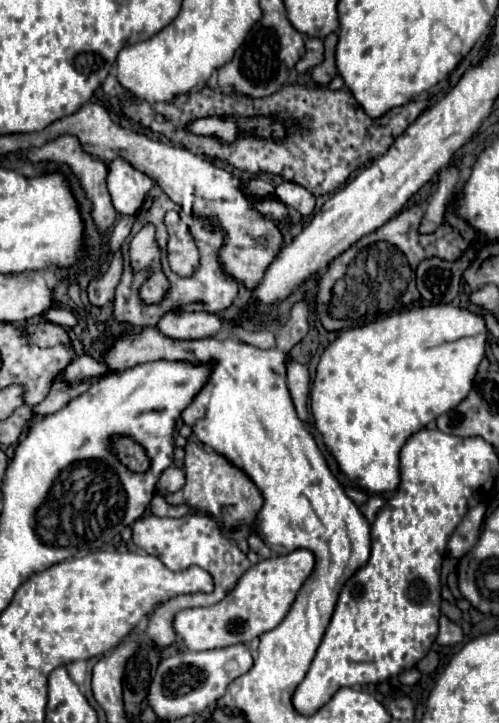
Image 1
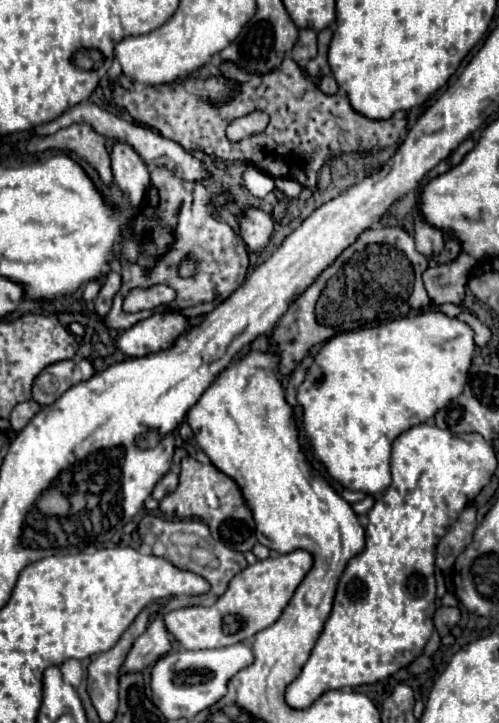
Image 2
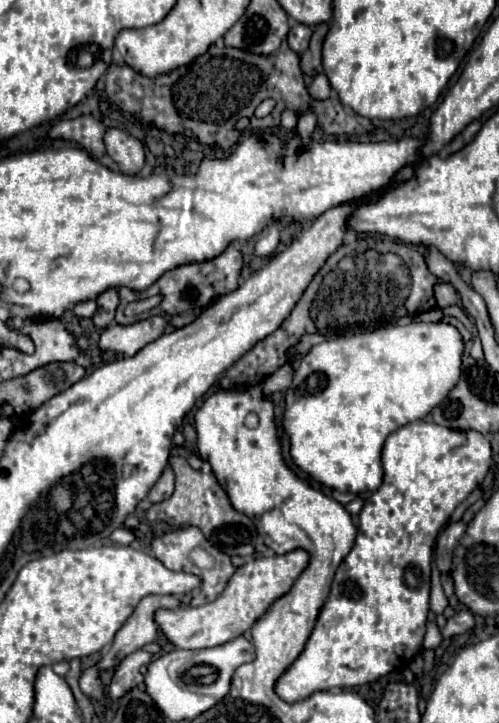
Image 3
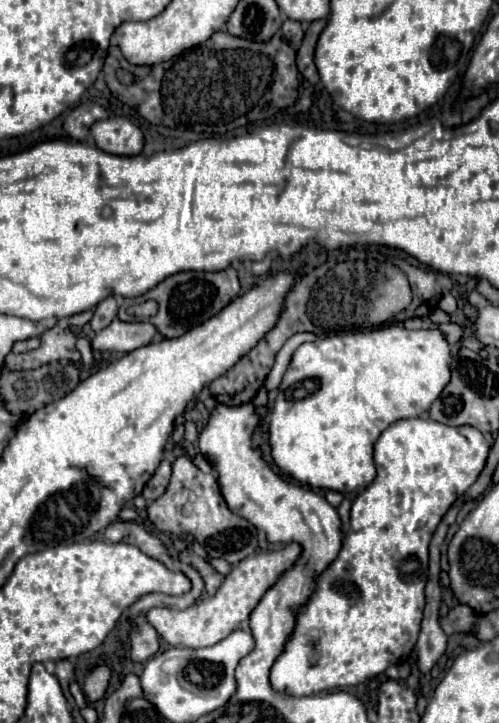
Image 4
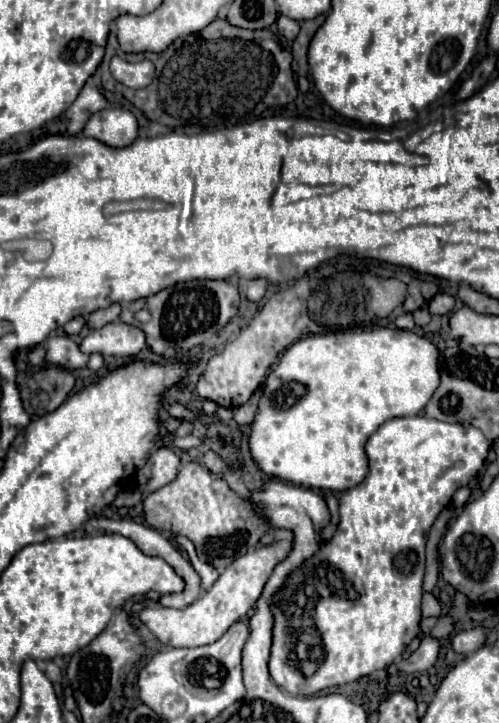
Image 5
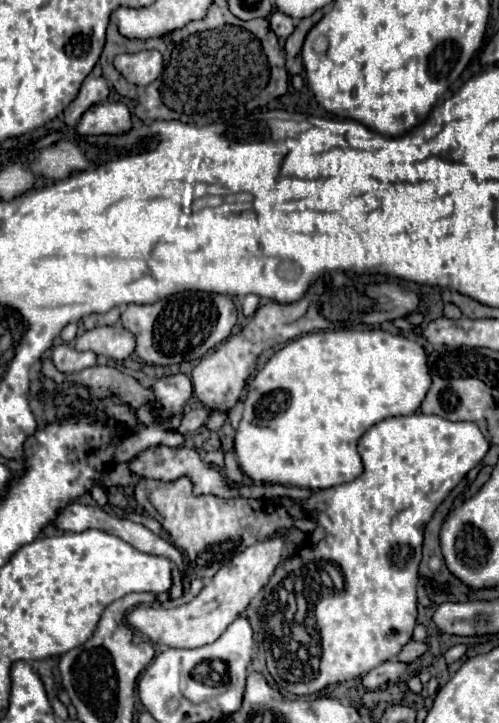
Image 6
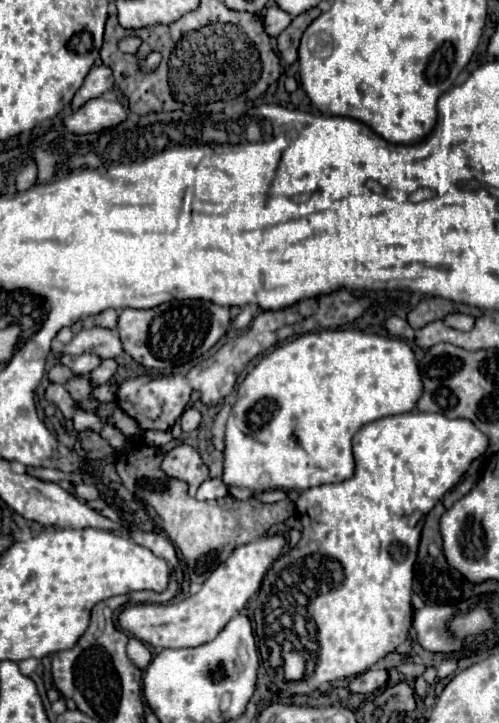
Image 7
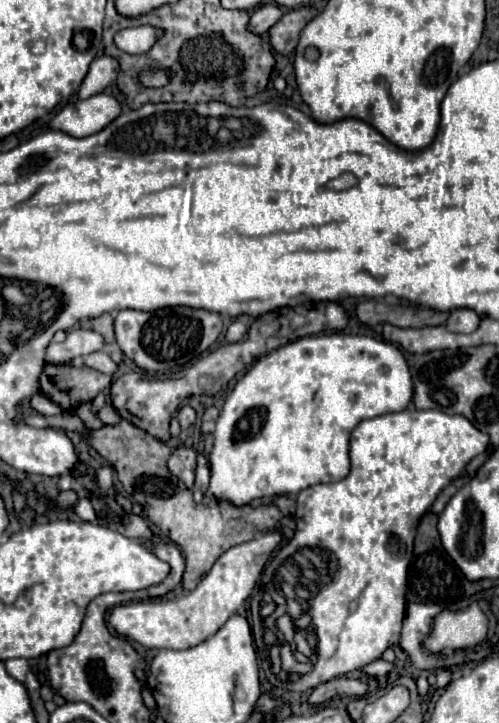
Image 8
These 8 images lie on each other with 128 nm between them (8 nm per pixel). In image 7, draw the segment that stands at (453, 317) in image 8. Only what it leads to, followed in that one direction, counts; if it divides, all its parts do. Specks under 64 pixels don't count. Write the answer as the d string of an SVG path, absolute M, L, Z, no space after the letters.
M456 312L456 314L448 314L448 316L444 318L444 324L448 324L450 328L468 332L468 330L472 328L472 324L474 324L474 316L470 316L470 314L460 314L460 312Z

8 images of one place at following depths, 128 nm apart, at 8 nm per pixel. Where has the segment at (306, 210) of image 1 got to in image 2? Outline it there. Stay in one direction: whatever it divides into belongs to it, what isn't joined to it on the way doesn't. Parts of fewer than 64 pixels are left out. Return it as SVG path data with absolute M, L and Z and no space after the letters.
M276 180L276 186L284 192L284 196L288 198L298 198L302 186L296 180Z

